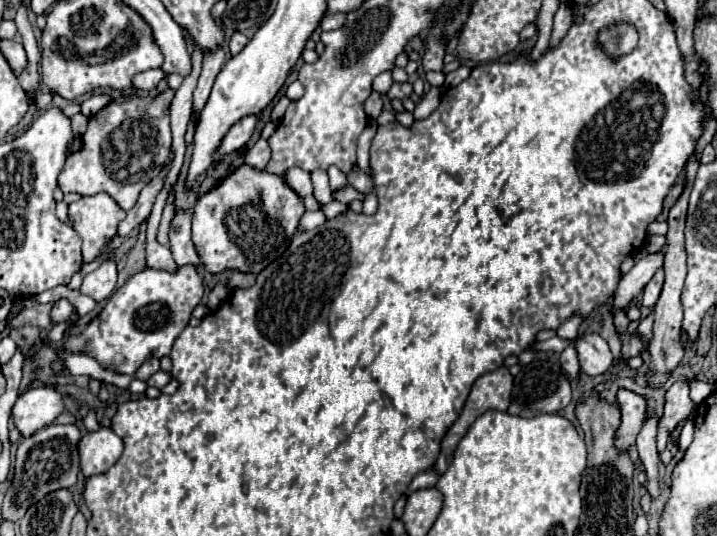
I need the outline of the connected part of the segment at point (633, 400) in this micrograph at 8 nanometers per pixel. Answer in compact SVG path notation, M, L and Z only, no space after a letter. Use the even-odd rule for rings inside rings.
M619 389L617 399L619 399L619 407L621 407L621 427L619 427L615 445L619 449L627 451L635 443L639 425L643 425L647 403L643 401L643 397L639 397L627 389Z

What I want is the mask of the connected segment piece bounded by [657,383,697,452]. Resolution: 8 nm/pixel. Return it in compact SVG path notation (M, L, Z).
M675 383L665 393L665 411L658 423L657 448L661 452L666 449L667 435L670 435L677 427L677 423L691 419L697 405L689 397L689 385L687 383Z

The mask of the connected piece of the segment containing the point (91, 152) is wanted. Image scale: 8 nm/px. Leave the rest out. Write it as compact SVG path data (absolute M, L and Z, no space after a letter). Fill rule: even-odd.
M167 89L165 93L159 93L155 99L137 95L129 103L107 105L101 111L97 111L89 119L89 127L81 137L81 149L65 161L65 167L59 175L59 187L63 189L63 193L95 195L105 191L121 205L121 209L129 211L137 203L141 189L153 177L157 177L161 167L167 163L171 147L171 99L173 89Z

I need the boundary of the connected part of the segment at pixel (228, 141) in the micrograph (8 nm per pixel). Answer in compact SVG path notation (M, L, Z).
M247 115L247 117L243 117L243 119L239 119L239 121L225 133L225 137L221 139L217 151L219 151L221 155L227 155L227 153L231 153L231 151L241 149L241 147L251 139L253 129L255 129L255 123L257 123L257 117L255 117L255 115Z

